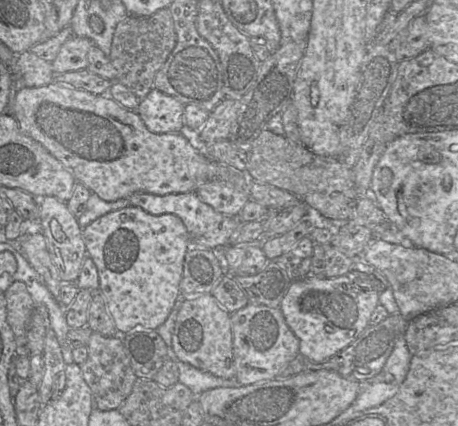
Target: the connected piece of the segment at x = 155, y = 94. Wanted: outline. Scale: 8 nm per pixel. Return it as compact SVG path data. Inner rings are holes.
M153 89L135 109L147 129L158 134L176 133L184 126L185 105L172 96Z

